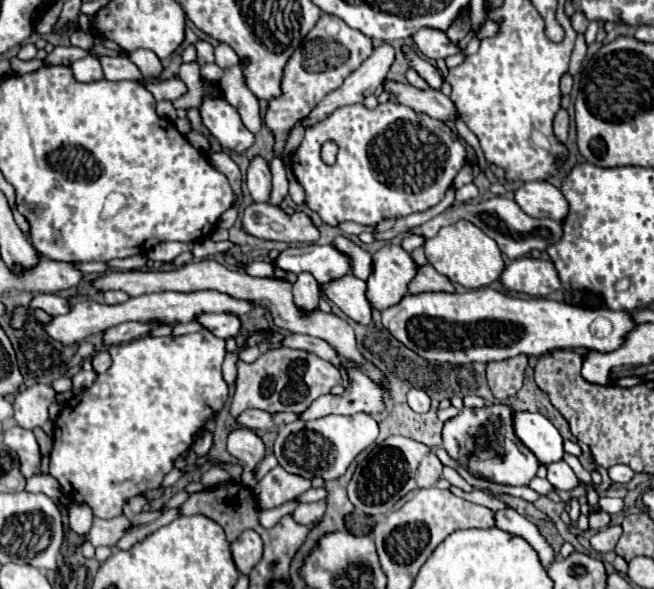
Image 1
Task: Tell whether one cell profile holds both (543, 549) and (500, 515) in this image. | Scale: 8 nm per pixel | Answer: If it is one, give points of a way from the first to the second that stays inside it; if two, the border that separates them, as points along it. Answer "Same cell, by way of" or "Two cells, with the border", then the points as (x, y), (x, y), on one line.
Same cell, by way of (535, 539), (508, 526)

